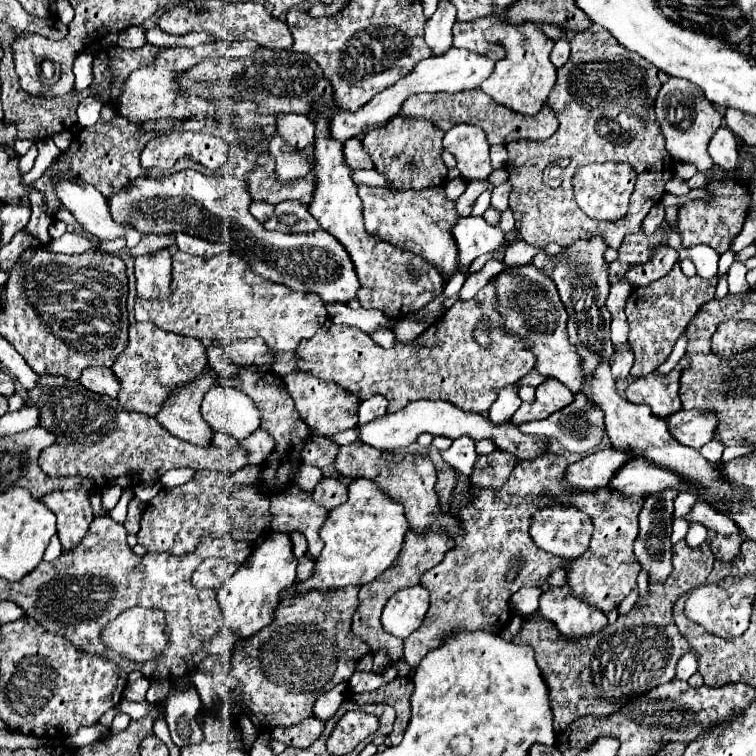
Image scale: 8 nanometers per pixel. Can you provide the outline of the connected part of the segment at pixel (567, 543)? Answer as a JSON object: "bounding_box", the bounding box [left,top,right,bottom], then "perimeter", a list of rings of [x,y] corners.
{"bounding_box":[530,505,593,559],"perimeter":[[[564,505],[536,511],[530,525],[534,543],[564,559],[580,557],[582,551],[588,549],[592,532],[593,525],[582,511]]]}

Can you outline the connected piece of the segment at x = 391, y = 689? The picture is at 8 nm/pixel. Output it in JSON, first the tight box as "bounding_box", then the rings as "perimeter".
{"bounding_box":[350,679,414,745],"perimeter":[[[394,679],[386,687],[380,687],[372,693],[360,693],[360,695],[350,695],[356,699],[356,703],[364,701],[382,701],[394,707],[396,711],[396,721],[394,721],[394,733],[390,733],[392,745],[398,745],[402,741],[402,735],[410,723],[410,695],[414,691],[414,685],[410,679]]]}

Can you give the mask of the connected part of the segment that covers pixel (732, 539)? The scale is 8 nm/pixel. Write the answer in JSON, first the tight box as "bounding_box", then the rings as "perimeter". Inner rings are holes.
{"bounding_box":[710,535,742,565],"perimeter":[[[714,535],[710,541],[710,549],[712,549],[716,561],[730,565],[740,555],[740,543],[742,543],[740,535],[730,535],[730,537]]]}

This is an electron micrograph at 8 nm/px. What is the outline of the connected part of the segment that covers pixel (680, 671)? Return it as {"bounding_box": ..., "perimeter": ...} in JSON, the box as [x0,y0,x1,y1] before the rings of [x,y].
{"bounding_box":[676,651,698,681],"perimeter":[[[690,651],[688,655],[684,655],[684,659],[680,659],[680,663],[676,667],[676,679],[688,681],[696,671],[698,671],[698,663],[694,657],[694,651]]]}

